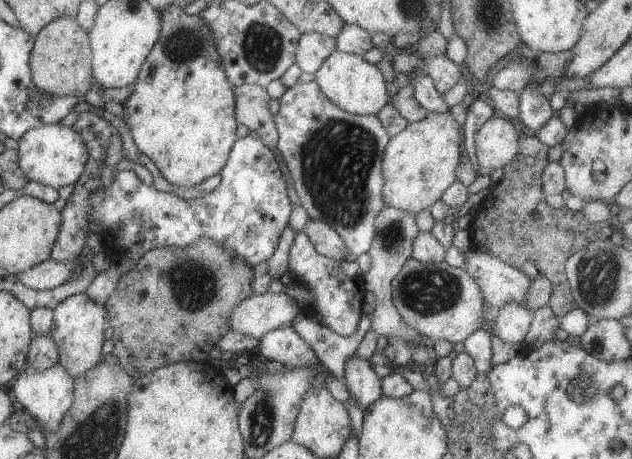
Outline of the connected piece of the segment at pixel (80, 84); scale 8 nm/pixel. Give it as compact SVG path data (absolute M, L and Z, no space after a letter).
M62 16L49 22L35 36L30 57L32 80L41 91L54 96L74 96L83 100L92 88L92 52L89 36L75 18Z

